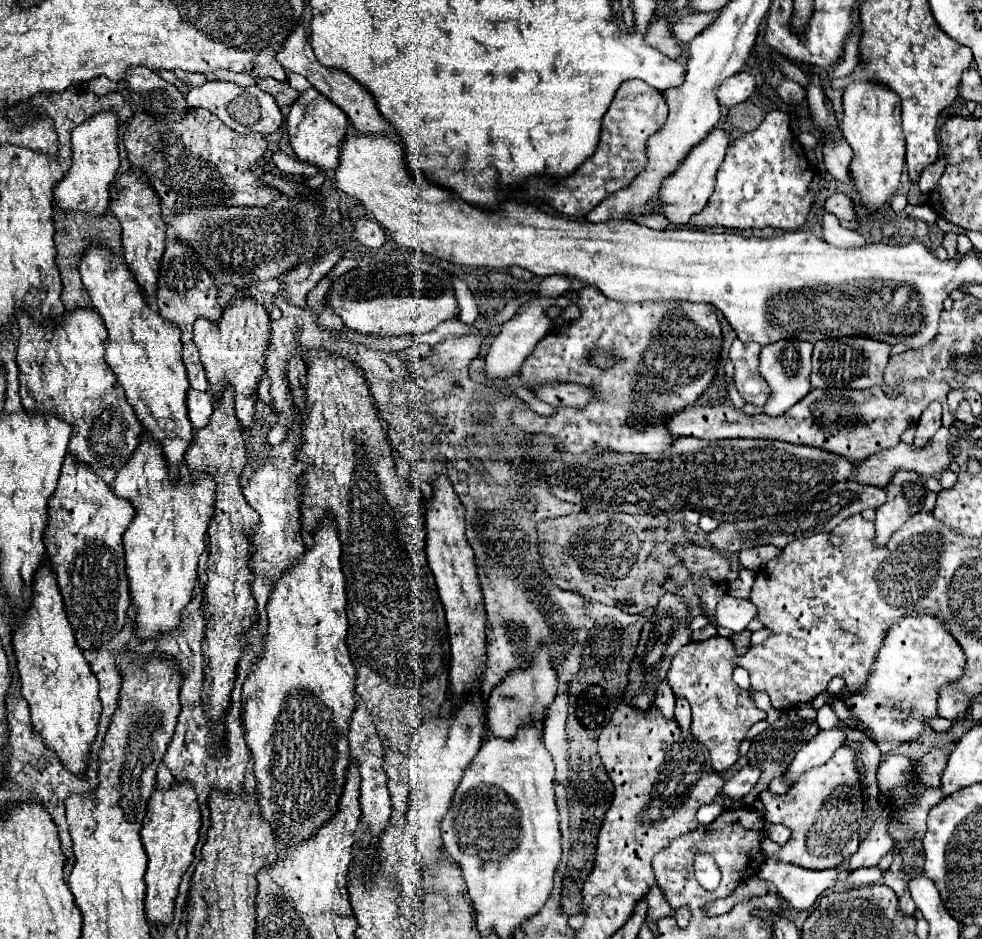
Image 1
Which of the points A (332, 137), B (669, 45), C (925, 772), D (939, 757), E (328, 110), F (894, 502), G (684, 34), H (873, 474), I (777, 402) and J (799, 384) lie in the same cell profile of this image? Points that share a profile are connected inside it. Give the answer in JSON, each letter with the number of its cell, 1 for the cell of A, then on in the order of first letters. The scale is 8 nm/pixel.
{"A":1,"B":2,"C":3,"D":3,"E":1,"F":4,"G":5,"H":6,"I":7,"J":7}

